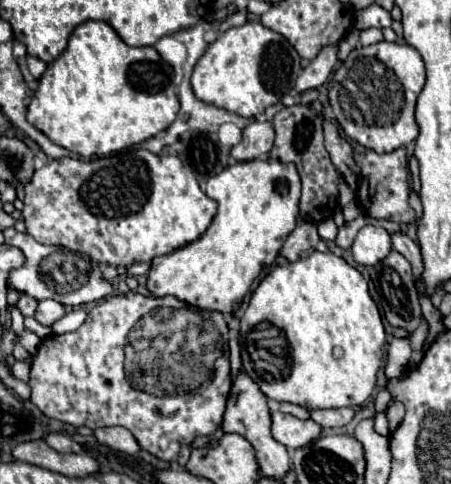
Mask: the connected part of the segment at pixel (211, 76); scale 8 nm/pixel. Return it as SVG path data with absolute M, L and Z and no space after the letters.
M249 21L241 27L231 27L213 41L203 57L197 61L191 87L199 101L227 109L241 117L257 117L265 113L269 105L281 101L285 93L291 93L301 73L301 57L293 45L279 33L263 27L257 21Z

